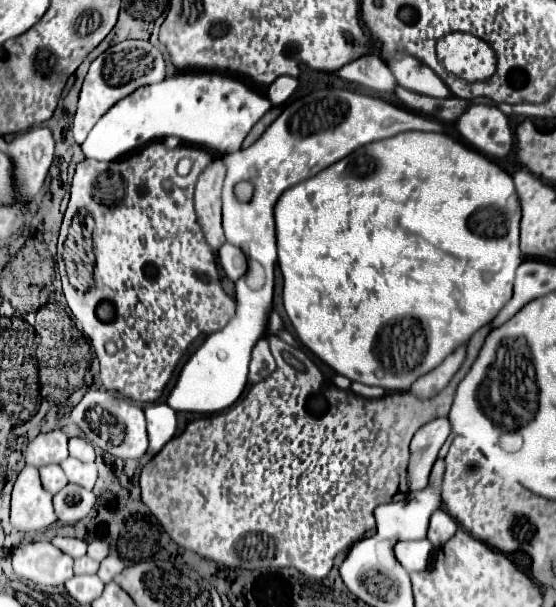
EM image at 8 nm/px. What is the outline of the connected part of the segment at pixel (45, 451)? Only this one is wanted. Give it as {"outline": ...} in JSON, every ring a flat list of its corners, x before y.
{"outline":[[61,429,49,431,49,433,39,433,27,447,25,461,33,467,43,467,43,465,59,465,67,457,67,435]]}

